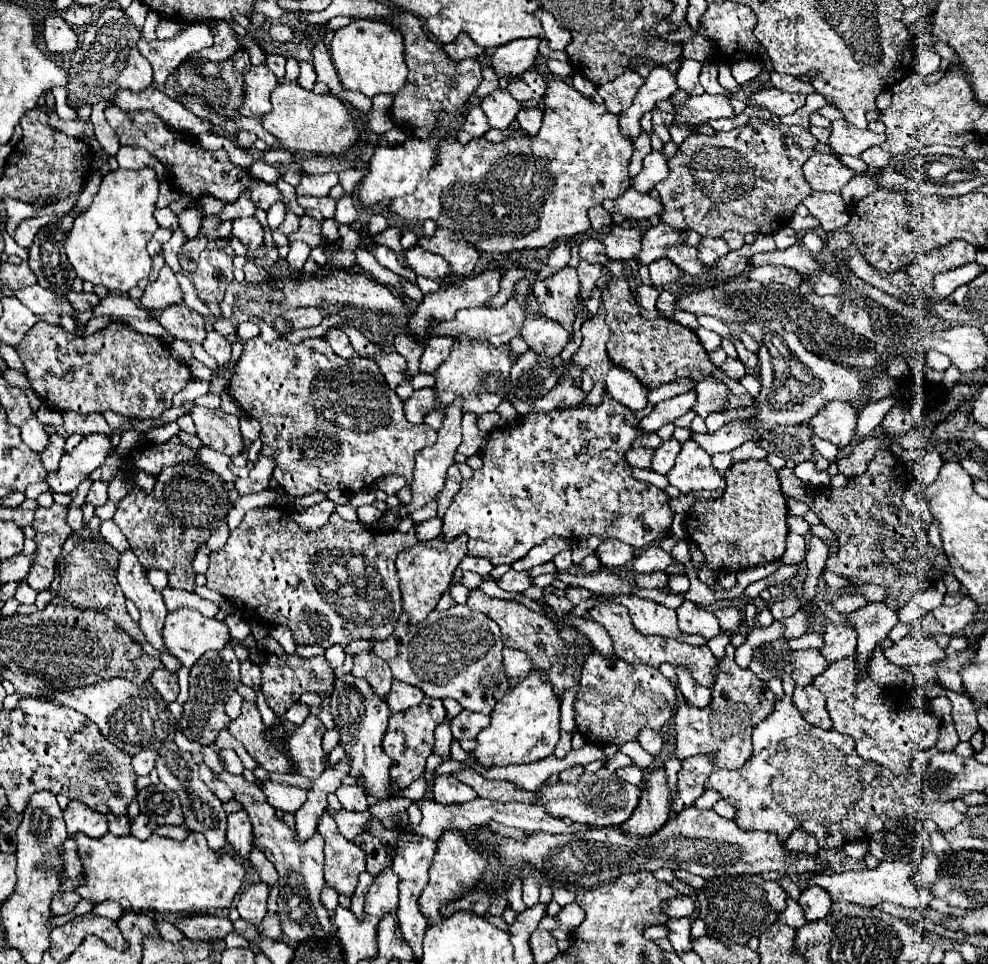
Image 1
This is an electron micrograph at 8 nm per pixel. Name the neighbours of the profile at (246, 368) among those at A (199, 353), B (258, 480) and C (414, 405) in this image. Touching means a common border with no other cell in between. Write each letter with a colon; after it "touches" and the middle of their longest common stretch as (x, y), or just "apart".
A: apart
B: touches (275, 461)
C: touches (406, 417)

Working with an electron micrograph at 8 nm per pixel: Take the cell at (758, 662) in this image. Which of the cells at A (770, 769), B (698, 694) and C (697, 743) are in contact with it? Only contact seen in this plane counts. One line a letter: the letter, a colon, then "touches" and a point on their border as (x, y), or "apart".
A: touches (791, 675)
B: apart
C: touches (756, 675)

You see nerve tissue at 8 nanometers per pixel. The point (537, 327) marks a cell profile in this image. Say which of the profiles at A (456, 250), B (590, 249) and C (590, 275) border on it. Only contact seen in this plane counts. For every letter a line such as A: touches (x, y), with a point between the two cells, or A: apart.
A: apart
B: apart
C: apart

